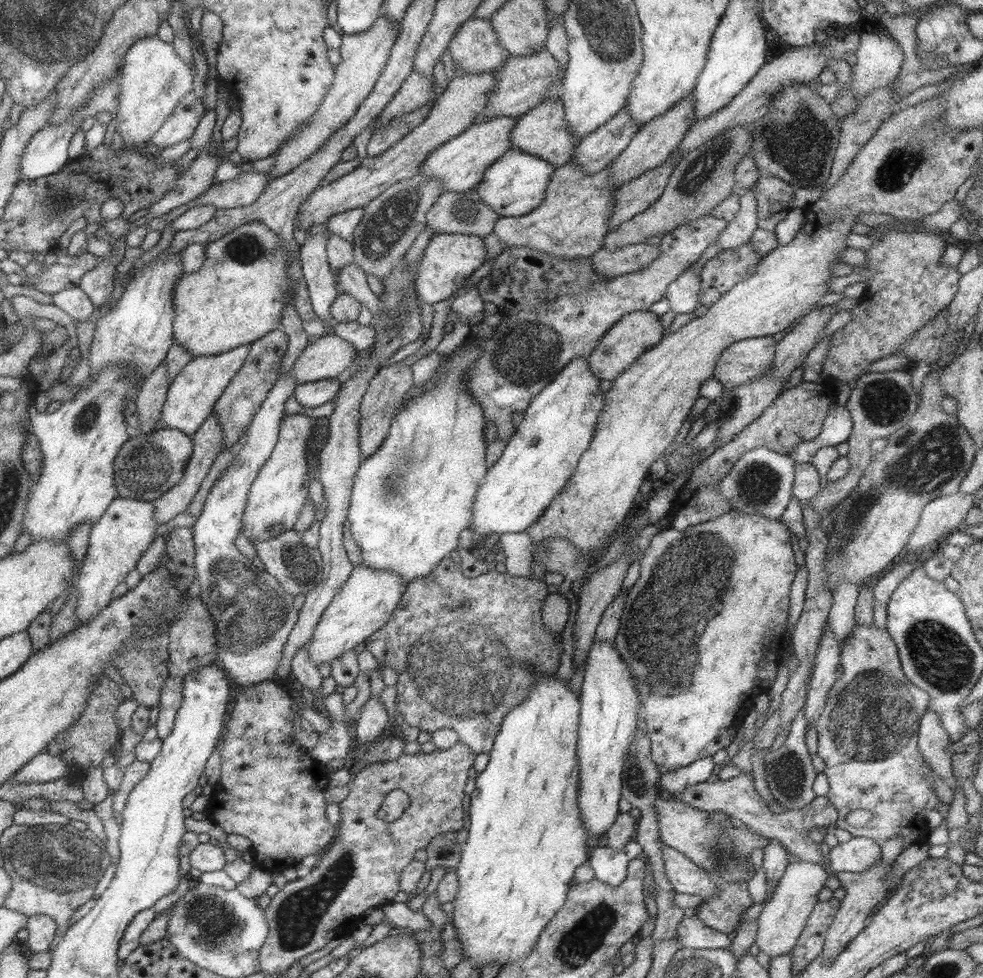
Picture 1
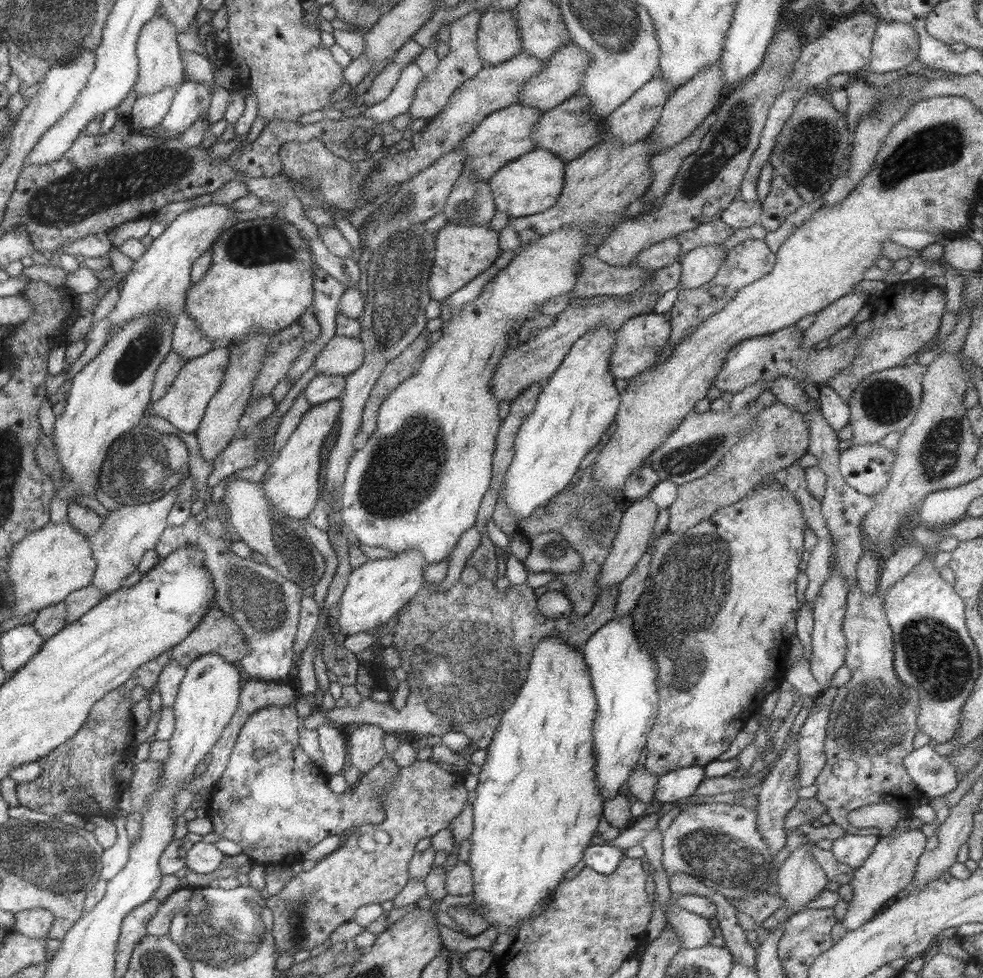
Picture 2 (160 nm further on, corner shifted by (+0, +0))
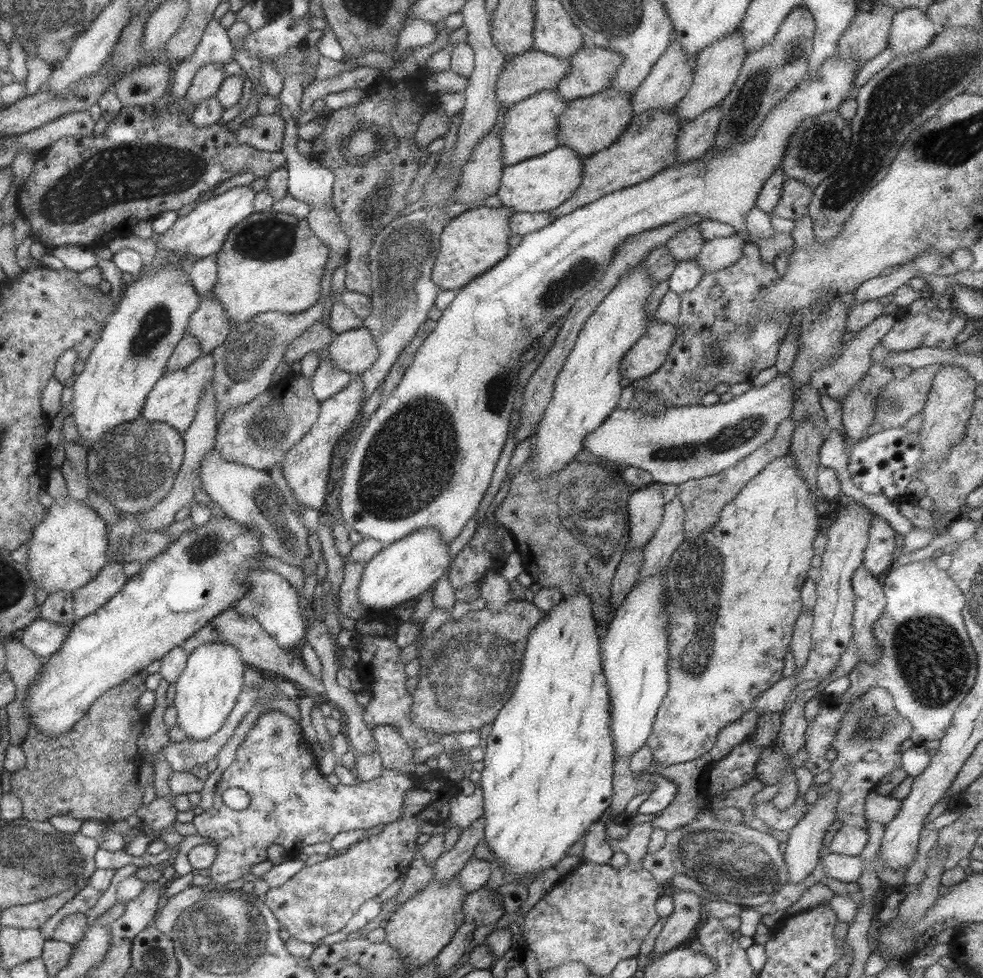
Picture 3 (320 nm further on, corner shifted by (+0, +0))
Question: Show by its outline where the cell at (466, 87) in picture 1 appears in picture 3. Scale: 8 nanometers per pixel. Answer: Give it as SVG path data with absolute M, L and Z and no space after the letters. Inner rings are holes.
M535 48L523 52L521 55L511 57L505 64L496 80L495 94L499 106L511 107L520 100L525 100L542 90L555 89L558 82L569 74L569 60L564 57L557 58Z

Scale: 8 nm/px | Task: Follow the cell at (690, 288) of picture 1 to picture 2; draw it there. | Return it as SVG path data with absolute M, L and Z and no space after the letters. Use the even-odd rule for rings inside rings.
M704 244L685 252L680 260L679 290L693 290L709 282L727 257L723 245Z

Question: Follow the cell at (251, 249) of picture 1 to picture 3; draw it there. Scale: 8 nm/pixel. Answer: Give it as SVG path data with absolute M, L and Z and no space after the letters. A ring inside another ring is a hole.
M271 210L253 212L227 233L221 250L214 256L217 283L213 285L209 296L217 300L217 304L221 304L231 326L243 324L261 312L277 311L289 315L298 314L318 302L321 288L319 283L327 264L327 257L330 255L330 248L313 234L305 219Z

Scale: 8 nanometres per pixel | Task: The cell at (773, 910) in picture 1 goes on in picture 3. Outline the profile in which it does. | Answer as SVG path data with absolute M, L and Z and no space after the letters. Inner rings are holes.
M827 791L825 796L817 798L815 804L807 808L799 823L795 824L788 831L788 839L786 840L784 851L784 863L785 870L789 874L789 879L787 879L789 884L803 882L815 870L816 864L821 858L821 840L823 840L823 836L825 836L829 825L833 824L835 820L835 805L837 805L837 794L835 794L835 791Z

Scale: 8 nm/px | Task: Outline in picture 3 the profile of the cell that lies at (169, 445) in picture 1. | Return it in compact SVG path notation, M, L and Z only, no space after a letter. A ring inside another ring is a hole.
M139 416L128 423L115 425L86 450L86 475L90 488L122 513L146 512L170 491L183 457L184 442L180 433L168 424L145 420Z

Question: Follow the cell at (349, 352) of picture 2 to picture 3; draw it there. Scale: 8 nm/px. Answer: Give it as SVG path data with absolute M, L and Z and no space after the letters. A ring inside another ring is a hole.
M365 328L341 332L328 346L329 360L351 376L359 376L373 366L378 348Z

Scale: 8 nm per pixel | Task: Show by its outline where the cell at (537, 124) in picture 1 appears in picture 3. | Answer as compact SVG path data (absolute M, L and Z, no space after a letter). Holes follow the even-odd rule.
M612 87L604 88L591 96L571 100L558 116L559 145L573 149L580 157L609 148L621 136L632 119L632 94L622 93Z

